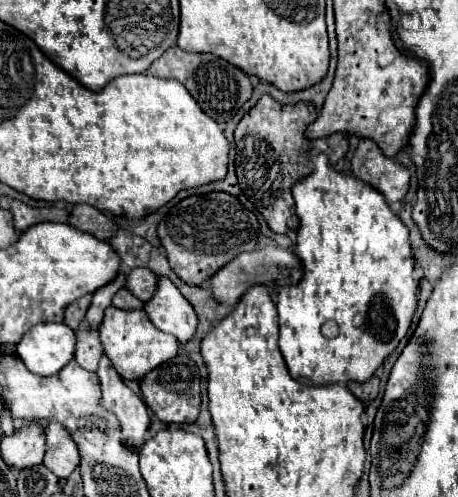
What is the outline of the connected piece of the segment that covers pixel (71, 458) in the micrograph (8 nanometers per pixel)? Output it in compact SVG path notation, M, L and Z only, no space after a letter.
M50 423L46 427L44 465L60 479L68 479L78 463L80 463L80 455L68 429L58 423Z

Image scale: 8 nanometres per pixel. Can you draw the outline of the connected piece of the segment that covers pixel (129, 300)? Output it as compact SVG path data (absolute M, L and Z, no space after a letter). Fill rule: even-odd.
M124 287L114 295L112 305L114 305L114 307L120 307L120 309L142 309L142 307L144 307L144 303L142 303L140 299L136 299L136 297L134 297L128 289L124 289Z

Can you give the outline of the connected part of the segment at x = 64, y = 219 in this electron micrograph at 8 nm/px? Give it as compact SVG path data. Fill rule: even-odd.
M8 199L8 209L14 215L14 225L16 231L24 231L34 223L42 223L42 221L60 221L60 223L68 223L68 211L60 209L56 205L52 207L30 207L22 201L16 199Z

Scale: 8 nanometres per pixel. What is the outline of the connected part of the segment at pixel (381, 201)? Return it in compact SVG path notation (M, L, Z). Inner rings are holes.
M318 153L314 157L314 169L310 175L306 175L304 179L300 179L294 187L292 187L292 195L294 195L294 201L296 201L296 215L300 219L300 227L298 227L298 237L296 237L296 247L294 247L294 253L296 257L300 259L300 265L302 265L302 279L296 283L296 285L284 285L280 287L278 291L278 302L276 305L278 319L280 319L280 351L284 355L284 361L288 365L288 371L292 375L292 379L304 383L304 385L326 385L326 383L346 383L350 379L354 381L368 381L376 367L382 365L382 361L396 349L396 345L400 343L400 339L406 335L410 323L412 323L412 315L416 311L416 303L418 303L418 283L416 279L412 277L412 271L414 271L414 257L412 257L412 247L410 247L410 237L408 237L408 227L400 221L400 217L390 209L388 201L382 197L380 191L376 191L372 185L360 181L358 177L354 175L344 175L340 171L336 171L330 161L328 161L328 155L326 153ZM360 313L362 315L362 325L354 325L354 315ZM328 319L334 319L340 327L340 333L338 337L334 339L326 339L322 333L320 333L320 327L324 321Z

